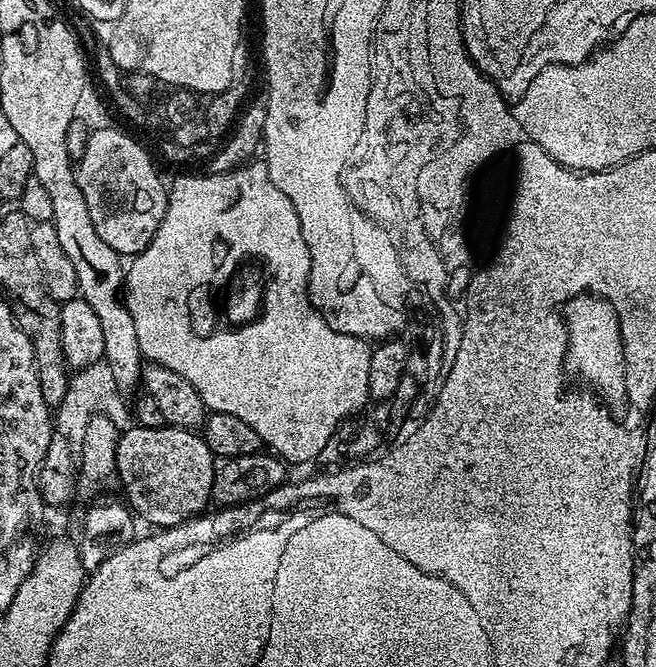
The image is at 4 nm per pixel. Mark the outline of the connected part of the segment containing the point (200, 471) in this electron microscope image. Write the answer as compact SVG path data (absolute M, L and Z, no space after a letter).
M132 426L125 432L123 429L116 442L116 476L124 487L123 499L133 513L163 530L199 517L207 509L204 507L212 500L214 486L214 457L203 435L195 431Z

